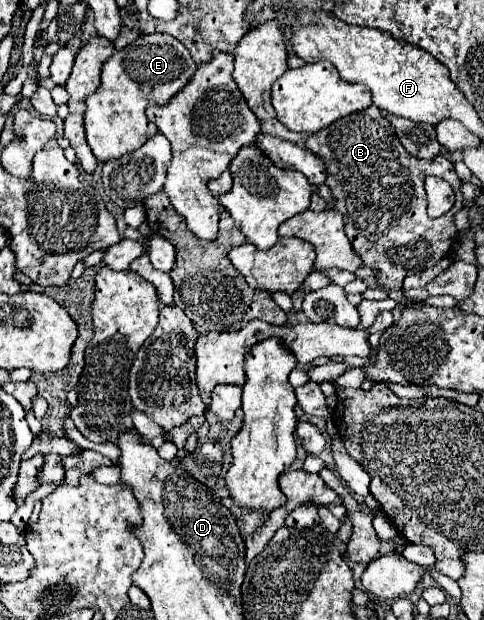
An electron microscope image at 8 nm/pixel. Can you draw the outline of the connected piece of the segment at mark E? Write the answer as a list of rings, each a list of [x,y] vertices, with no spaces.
[[[165,32],[139,36],[123,50],[117,50],[103,64],[101,86],[85,100],[85,132],[95,158],[101,162],[121,158],[147,142],[157,132],[157,126],[149,122],[145,108],[151,102],[163,104],[173,98],[187,84],[195,66],[189,50]]]

